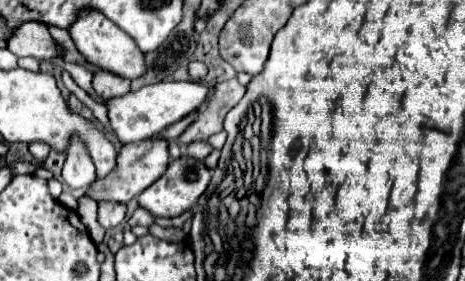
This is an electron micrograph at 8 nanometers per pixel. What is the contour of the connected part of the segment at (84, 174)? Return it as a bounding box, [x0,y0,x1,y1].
[61,144,95,190]

